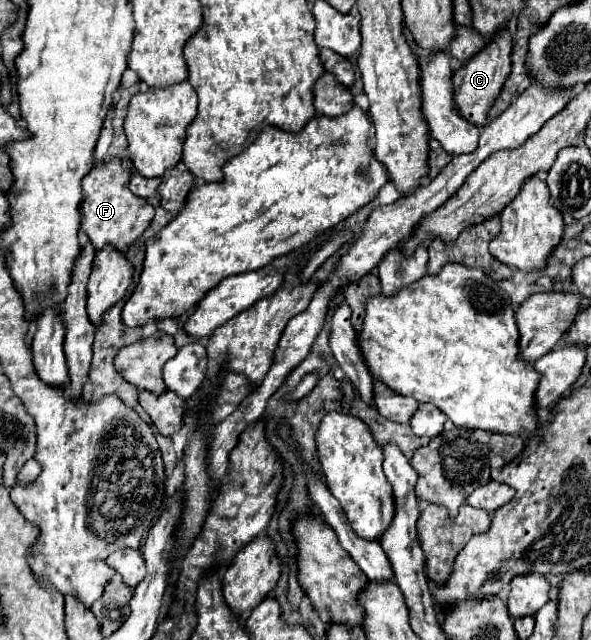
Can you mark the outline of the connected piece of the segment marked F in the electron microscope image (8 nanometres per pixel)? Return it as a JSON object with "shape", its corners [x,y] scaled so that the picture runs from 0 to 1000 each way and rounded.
{"shape":[[[183,247],[169,256],[159,256],[159,263],[139,281],[139,359],[149,366],[162,391],[179,381],[193,381],[203,394],[213,394],[217,384],[240,369],[261,341],[261,325],[250,319],[250,313],[227,306],[217,297],[220,278],[223,269],[206,263],[206,247]]]}

